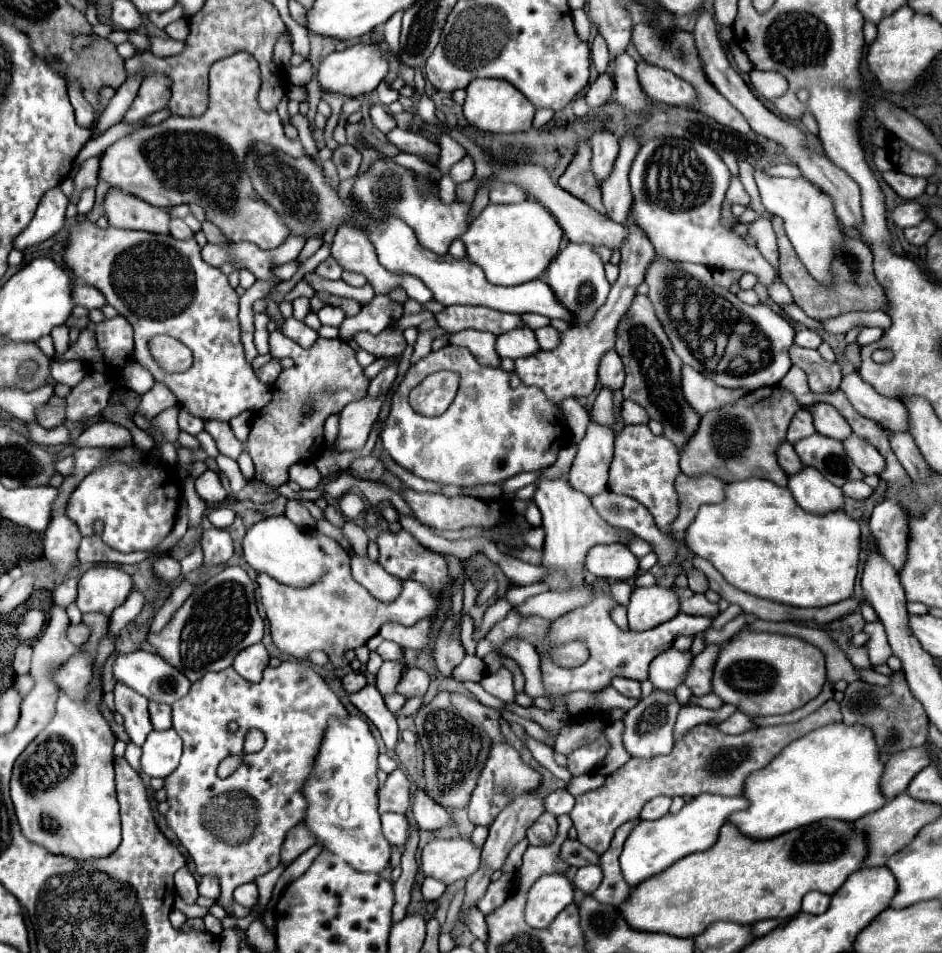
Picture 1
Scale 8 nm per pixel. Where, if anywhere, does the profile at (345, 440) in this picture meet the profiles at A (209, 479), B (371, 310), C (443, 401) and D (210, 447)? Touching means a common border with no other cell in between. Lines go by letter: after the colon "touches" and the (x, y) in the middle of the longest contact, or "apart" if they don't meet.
A: apart
B: apart
C: apart
D: apart

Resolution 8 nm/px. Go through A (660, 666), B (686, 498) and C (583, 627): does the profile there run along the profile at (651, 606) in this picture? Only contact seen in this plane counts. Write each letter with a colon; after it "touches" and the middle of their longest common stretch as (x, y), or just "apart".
A: apart
B: apart
C: touches (653, 627)

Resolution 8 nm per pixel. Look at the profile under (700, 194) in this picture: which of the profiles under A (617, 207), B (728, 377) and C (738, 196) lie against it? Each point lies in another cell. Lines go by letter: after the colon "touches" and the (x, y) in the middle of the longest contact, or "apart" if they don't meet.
A: touches (628, 178)
B: touches (683, 262)
C: touches (727, 189)

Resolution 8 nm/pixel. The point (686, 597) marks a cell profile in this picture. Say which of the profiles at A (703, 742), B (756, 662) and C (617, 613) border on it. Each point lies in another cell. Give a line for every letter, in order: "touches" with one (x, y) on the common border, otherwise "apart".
A: apart
B: apart
C: apart

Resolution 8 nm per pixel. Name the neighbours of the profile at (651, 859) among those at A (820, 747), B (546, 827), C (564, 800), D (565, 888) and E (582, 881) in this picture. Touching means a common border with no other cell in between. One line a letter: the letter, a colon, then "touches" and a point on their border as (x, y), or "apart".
A: touches (741, 809)
B: apart
C: apart
D: apart
E: apart

